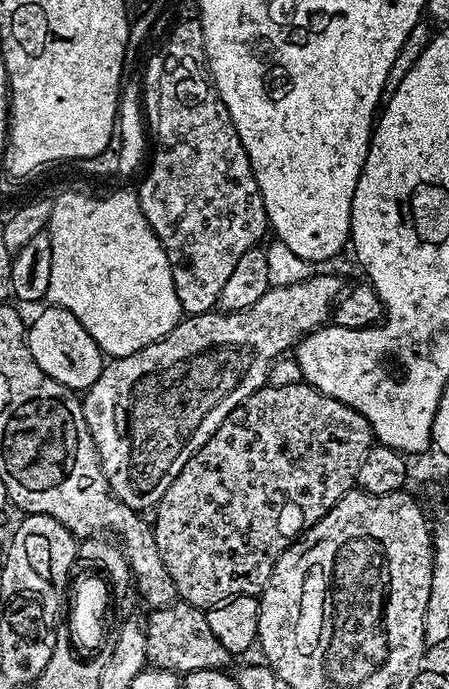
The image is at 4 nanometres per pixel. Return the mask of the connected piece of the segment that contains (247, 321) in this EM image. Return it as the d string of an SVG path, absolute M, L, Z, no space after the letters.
M313 274L308 280L300 281L297 284L272 286L269 287L266 294L262 294L262 298L258 298L258 302L254 302L254 306L250 306L246 310L238 310L237 312L213 310L203 312L197 316L185 315L176 328L170 330L170 334L166 334L162 340L155 340L150 346L146 346L129 356L118 356L109 359L105 363L100 377L94 381L91 388L83 393L82 403L84 406L84 420L92 431L92 441L96 444L96 452L100 456L100 464L104 468L104 476L108 479L108 486L111 488L113 496L117 500L121 500L126 506L137 510L145 510L144 508L148 508L148 510L155 509L156 505L160 503L162 494L166 494L170 482L174 482L174 478L178 478L182 466L186 466L186 462L190 462L190 458L194 458L196 451L212 437L214 430L218 430L218 426L222 426L224 419L241 402L246 398L250 398L250 394L254 394L259 388L263 388L268 384L270 362L283 357L287 353L284 352L287 348L288 351L295 349L296 345L304 337L329 323L333 307L341 291L342 285L340 285L338 277L319 276L319 274Z

